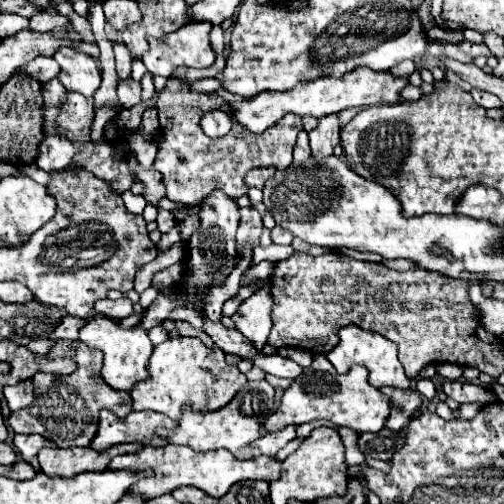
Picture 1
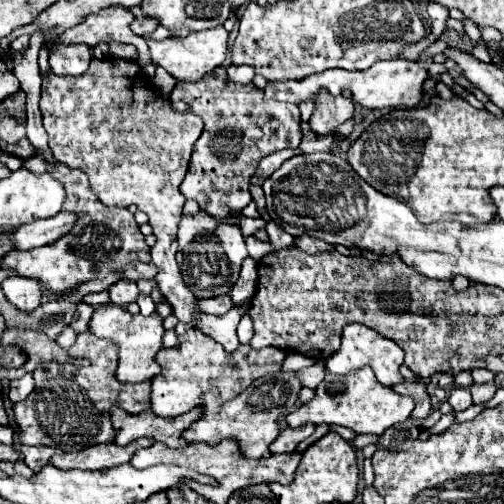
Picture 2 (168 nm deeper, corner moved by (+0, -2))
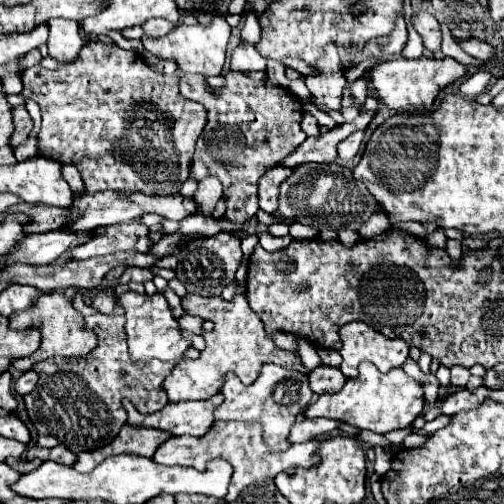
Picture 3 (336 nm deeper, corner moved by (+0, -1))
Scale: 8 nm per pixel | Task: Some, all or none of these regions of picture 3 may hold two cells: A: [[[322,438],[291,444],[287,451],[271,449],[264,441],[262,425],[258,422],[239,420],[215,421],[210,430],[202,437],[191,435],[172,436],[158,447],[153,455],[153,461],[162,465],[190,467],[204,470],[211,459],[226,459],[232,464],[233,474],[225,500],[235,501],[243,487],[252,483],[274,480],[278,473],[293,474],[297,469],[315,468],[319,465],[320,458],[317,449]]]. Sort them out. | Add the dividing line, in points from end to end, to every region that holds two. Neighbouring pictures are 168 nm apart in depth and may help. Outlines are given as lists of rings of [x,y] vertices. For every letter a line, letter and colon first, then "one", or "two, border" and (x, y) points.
A: one

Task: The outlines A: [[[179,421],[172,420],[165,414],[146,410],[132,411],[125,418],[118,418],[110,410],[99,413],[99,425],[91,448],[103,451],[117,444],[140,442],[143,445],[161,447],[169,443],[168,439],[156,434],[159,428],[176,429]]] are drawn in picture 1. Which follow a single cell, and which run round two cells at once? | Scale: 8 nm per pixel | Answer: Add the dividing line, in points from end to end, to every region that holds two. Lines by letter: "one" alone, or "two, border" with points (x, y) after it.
A: one

